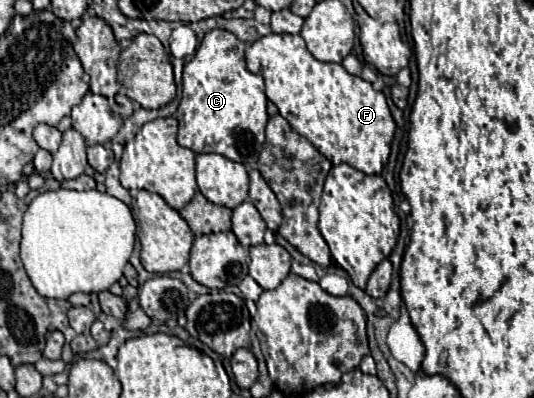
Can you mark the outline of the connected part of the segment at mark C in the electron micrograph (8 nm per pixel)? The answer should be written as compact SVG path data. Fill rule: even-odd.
M214 29L208 31L192 57L190 63L184 65L184 85L182 85L182 101L176 111L178 119L178 143L182 147L192 149L194 153L218 153L228 157L230 161L242 163L248 169L256 167L258 155L264 145L264 129L268 123L266 115L266 95L264 95L264 79L246 69L244 63L244 45L230 31Z

